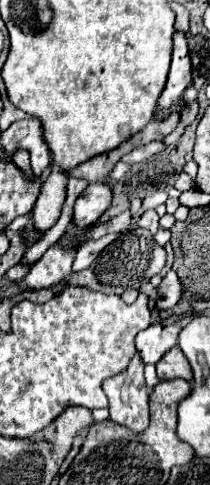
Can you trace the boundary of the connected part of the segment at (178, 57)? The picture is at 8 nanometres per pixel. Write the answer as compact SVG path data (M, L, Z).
M184 31L174 33L174 51L172 51L172 65L168 73L166 87L158 99L158 111L168 109L184 89L192 83L192 65L190 65L190 53L188 53L188 39Z

